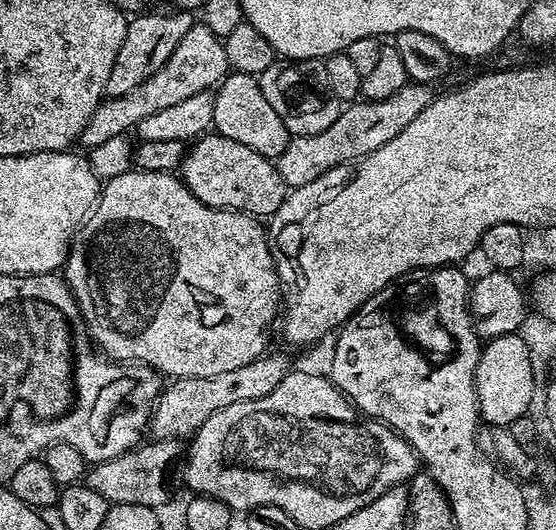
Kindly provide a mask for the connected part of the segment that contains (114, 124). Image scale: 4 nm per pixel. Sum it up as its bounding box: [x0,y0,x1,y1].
[78,22,228,150]

